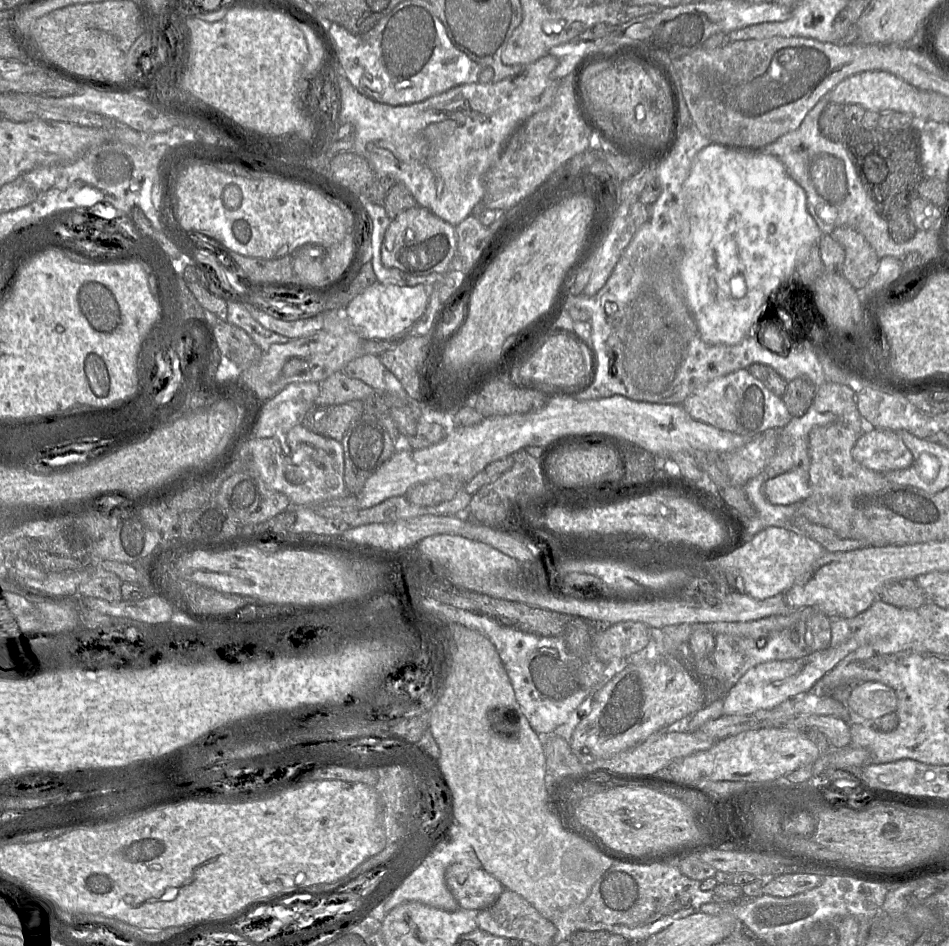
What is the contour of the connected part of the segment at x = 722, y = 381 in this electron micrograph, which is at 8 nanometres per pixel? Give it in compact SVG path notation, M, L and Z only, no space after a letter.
M748 369L711 380L690 394L681 405L693 419L739 435L758 435L768 429L781 429L792 418L782 397L775 395Z

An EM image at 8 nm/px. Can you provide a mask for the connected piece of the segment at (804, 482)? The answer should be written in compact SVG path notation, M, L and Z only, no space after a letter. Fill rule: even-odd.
M793 469L777 475L764 484L764 496L772 504L794 504L802 502L811 494L807 472Z

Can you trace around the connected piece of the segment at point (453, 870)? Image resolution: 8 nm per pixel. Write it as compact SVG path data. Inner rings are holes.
M452 864L445 872L446 884L465 911L480 911L492 906L504 891L503 885L483 868Z

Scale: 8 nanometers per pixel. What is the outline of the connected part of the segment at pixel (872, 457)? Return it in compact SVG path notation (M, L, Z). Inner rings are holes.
M862 417L862 436L852 448L855 461L874 472L909 467L913 455L896 431L877 429Z

